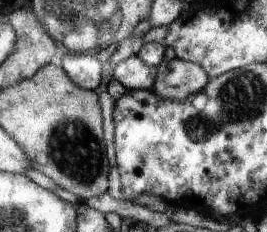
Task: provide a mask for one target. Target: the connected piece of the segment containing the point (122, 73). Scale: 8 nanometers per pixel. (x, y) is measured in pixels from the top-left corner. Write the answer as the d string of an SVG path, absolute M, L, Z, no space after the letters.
M139 55L131 56L113 69L112 77L128 91L152 90L158 78L158 67L149 67Z

